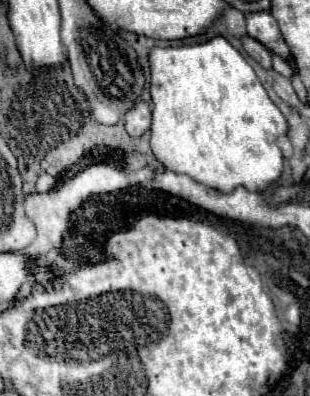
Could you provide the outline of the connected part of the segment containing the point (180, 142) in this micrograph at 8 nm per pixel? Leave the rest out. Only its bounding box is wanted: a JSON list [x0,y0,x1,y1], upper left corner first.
[149,37,289,193]

